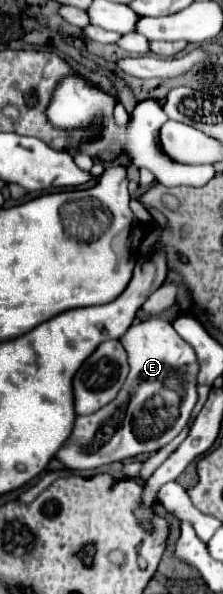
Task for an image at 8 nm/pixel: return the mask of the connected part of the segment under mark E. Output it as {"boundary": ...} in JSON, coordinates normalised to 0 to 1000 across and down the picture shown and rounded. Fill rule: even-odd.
{"boundary":[[[673,534],[592,547],[538,567],[538,577],[574,594],[583,628],[529,665],[448,692],[341,699],[314,736],[251,763],[251,773],[305,790],[430,790],[637,763],[691,763],[816,726],[879,682],[879,601],[762,544]],[[430,729],[439,746],[413,746]]]}

